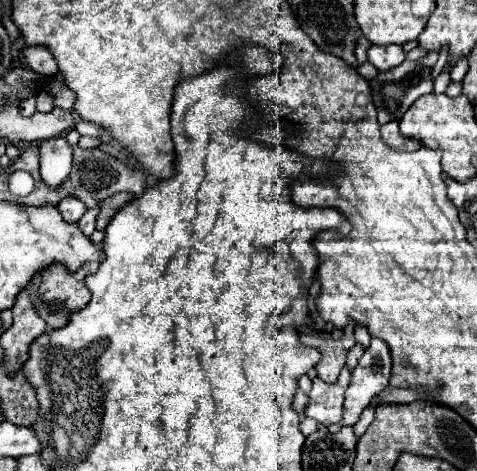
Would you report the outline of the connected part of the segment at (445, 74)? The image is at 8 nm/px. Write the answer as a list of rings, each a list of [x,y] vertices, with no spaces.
[[[446,63],[443,71],[437,78],[434,79],[434,92],[436,94],[445,93],[447,87],[451,82],[450,71],[451,71],[450,65]]]

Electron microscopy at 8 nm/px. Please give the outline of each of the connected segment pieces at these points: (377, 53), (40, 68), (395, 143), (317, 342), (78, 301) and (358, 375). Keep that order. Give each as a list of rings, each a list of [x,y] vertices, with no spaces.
[[[370,46],[368,50],[368,62],[374,64],[378,70],[390,70],[398,64],[402,64],[402,60],[406,58],[402,46]]]
[[[24,48],[24,62],[26,62],[26,66],[30,68],[30,70],[34,70],[34,72],[38,72],[38,74],[42,74],[42,76],[48,76],[48,78],[52,78],[52,76],[56,76],[60,70],[58,70],[58,66],[56,66],[56,60],[54,60],[54,56],[48,52],[48,48]]]
[[[394,120],[390,124],[382,124],[380,132],[382,132],[382,140],[386,140],[386,144],[390,148],[396,148],[396,150],[418,150],[420,148],[418,140],[406,140],[400,134],[398,122],[394,122]]]
[[[350,322],[344,330],[342,336],[338,340],[322,340],[318,336],[310,336],[304,334],[302,342],[304,344],[312,344],[314,348],[320,350],[322,360],[316,364],[316,372],[324,382],[334,382],[340,376],[342,366],[346,364],[346,354],[348,350],[354,346],[354,322]]]
[[[86,262],[86,264],[82,264],[76,272],[70,272],[64,264],[52,264],[50,268],[46,268],[42,288],[38,290],[38,296],[34,296],[34,304],[36,304],[38,314],[46,320],[48,328],[58,330],[58,328],[66,326],[68,320],[70,320],[70,316],[72,316],[74,312],[80,312],[80,310],[88,304],[88,300],[90,300],[90,290],[86,288],[84,278],[86,278],[88,274],[96,272],[96,268],[98,268],[98,262]]]
[[[372,338],[358,366],[354,368],[352,382],[346,390],[344,400],[343,426],[354,426],[362,414],[362,410],[370,404],[370,400],[380,394],[392,376],[392,356],[390,346],[384,340]]]

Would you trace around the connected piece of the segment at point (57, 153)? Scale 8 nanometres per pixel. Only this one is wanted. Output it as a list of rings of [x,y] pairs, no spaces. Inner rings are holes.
[[[64,136],[40,142],[40,174],[50,188],[62,186],[72,170],[72,146]]]

